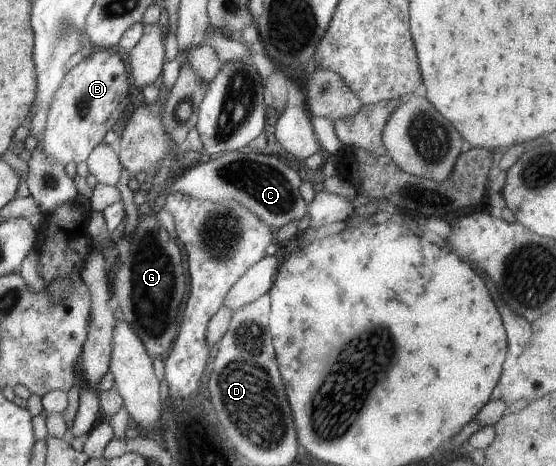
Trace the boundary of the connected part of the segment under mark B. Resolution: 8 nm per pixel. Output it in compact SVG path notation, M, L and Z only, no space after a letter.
M95 50L75 67L64 73L59 86L55 89L48 104L42 137L38 141L40 153L53 164L65 166L68 163L82 163L95 145L102 142L105 133L122 116L129 104L129 86L127 65L115 51Z

